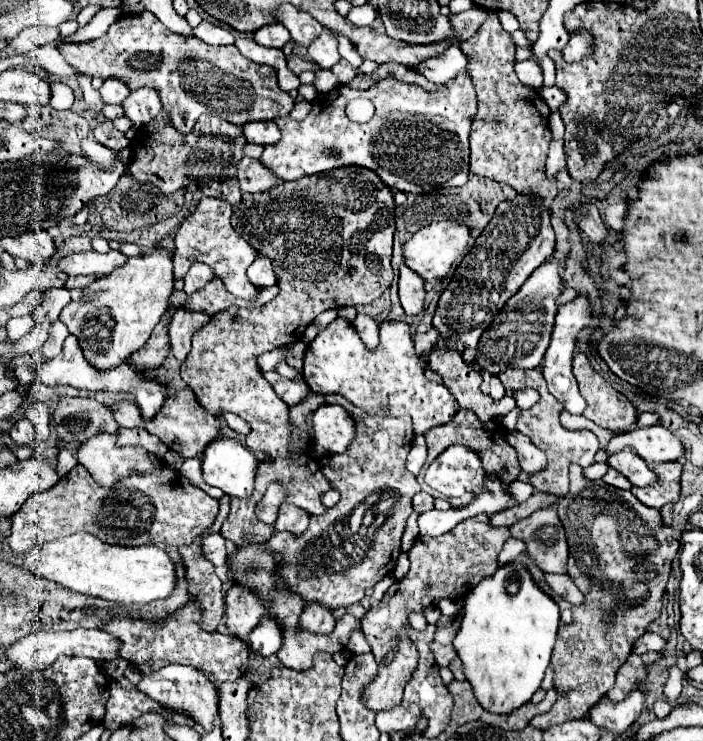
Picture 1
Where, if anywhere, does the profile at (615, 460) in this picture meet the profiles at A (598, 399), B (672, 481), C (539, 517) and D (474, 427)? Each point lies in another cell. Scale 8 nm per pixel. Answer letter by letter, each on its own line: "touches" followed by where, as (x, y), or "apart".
A: apart
B: touches (650, 483)
C: apart
D: apart

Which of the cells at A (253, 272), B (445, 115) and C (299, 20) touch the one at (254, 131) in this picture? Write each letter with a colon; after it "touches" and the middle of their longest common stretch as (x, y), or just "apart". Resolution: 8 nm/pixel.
A: apart
B: touches (280, 134)
C: apart

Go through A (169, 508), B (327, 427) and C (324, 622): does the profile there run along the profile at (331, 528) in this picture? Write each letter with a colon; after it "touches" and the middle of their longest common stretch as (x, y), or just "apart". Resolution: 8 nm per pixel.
A: apart
B: touches (353, 436)
C: touches (321, 605)

